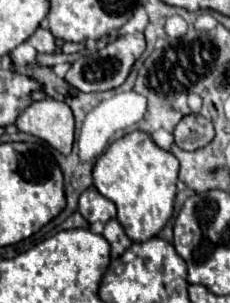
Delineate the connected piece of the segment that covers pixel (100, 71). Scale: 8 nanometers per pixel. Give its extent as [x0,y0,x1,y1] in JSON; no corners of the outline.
[64,33,146,93]

